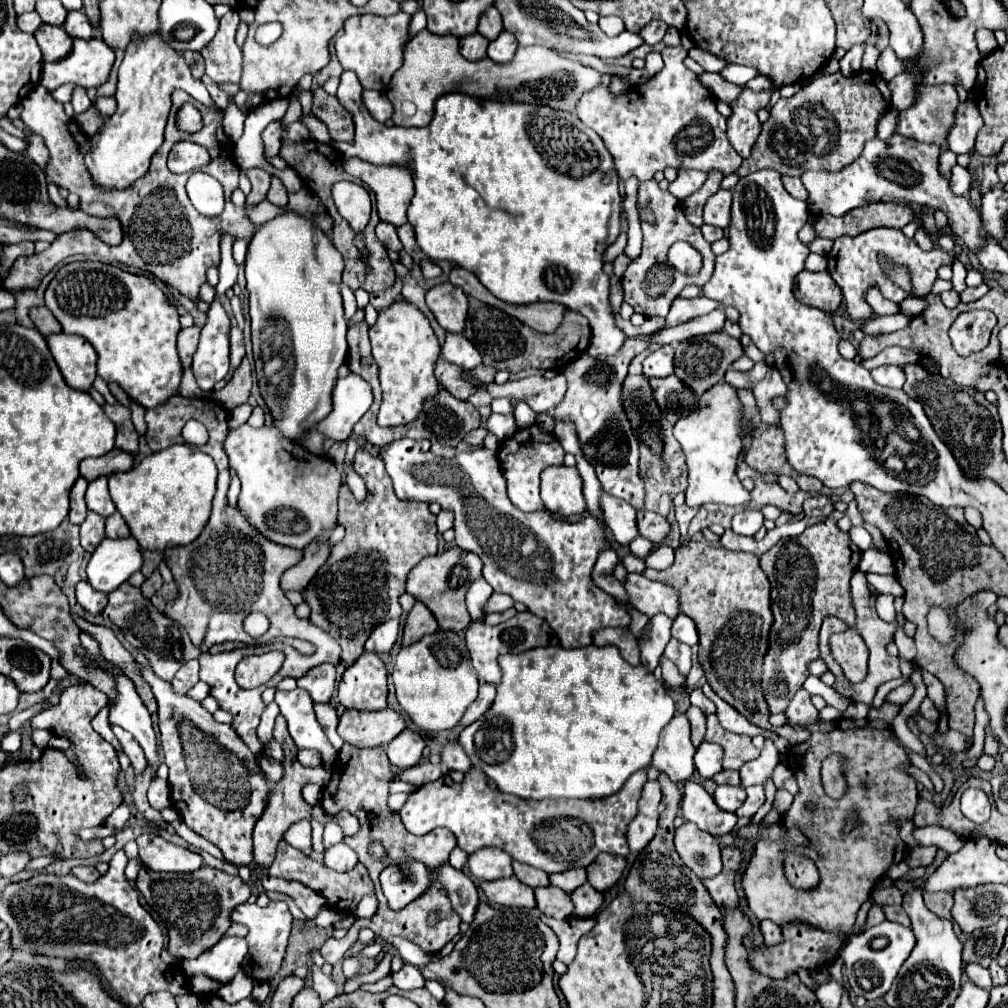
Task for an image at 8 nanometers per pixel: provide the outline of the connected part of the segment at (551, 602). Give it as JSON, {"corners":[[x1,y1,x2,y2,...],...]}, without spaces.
{"corners":[[403,438,391,442,381,452,381,458,387,474,393,480,397,498,439,504,443,510,451,510,455,514,455,544,461,550,477,554,483,560,483,578,493,586,493,590,509,594,515,602,523,602,529,612,543,618,559,636,563,648,589,646,591,634,595,630,607,626,625,628,631,622,629,614,621,606,617,606,615,598,605,594,591,582,591,570,595,566,595,560,607,548,607,530,599,518,587,516,577,522,567,522,555,520,547,508,535,512,519,510,515,504,511,504,507,496,505,478,495,450,481,448,475,452,459,454,455,458,435,458,431,452,423,454,419,450,419,442]]}

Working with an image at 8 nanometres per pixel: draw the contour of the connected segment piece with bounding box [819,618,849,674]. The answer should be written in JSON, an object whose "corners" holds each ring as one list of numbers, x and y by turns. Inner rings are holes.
{"corners":[[825,618,823,620,823,626,821,626,821,634,819,634,819,650,821,650,821,658,825,660,825,664,829,666,829,670,835,674,835,664,833,664,833,656,829,652,829,642,827,638,833,634,833,632,841,632,841,630,847,630,849,626,845,622,841,622,839,618]]}

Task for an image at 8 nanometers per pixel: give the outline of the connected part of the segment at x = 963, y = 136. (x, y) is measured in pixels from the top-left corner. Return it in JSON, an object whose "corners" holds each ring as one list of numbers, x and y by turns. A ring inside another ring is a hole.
{"corners":[[971,100,959,104,955,126,951,128,949,134,949,150,953,150,955,154,969,154,975,148,975,138,981,126,983,126,983,118,977,106]]}

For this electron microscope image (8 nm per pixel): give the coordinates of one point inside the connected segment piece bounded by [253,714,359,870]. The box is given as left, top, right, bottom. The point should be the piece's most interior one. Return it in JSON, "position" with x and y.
{"position":[285,805]}

